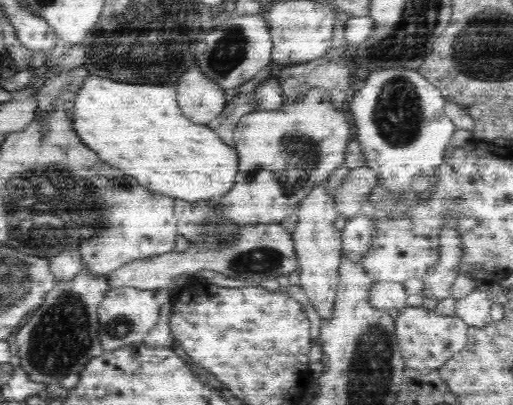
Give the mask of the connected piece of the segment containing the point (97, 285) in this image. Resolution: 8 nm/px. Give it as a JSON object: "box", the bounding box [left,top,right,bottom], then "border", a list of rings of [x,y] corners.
{"box":[16,270,110,384],"border":[[[82,270],[74,280],[60,280],[46,295],[42,306],[18,330],[16,344],[22,370],[32,382],[60,384],[68,374],[79,374],[86,364],[102,354],[98,329],[100,302],[110,290],[107,276],[94,276]]]}

